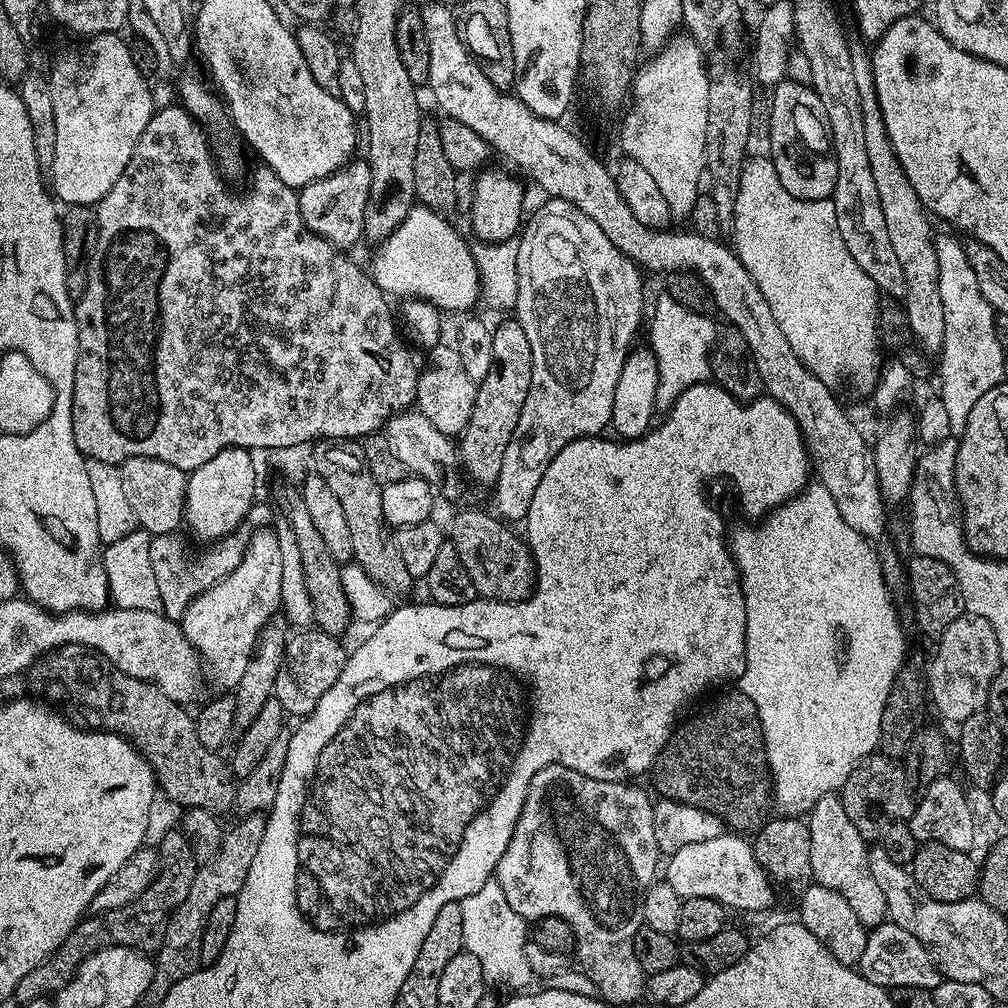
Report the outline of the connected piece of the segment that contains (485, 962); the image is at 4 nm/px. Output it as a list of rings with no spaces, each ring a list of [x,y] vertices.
[[[495,878],[488,880],[486,886],[474,890],[466,898],[459,900],[462,906],[462,942],[464,951],[474,954],[482,962],[484,979],[489,985],[505,984],[508,990],[524,990],[533,983],[530,962],[526,962],[526,947],[530,942],[529,925],[510,907],[506,893]]]

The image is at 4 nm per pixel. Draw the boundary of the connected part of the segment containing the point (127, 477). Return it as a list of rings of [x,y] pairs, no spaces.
[[[130,456],[119,465],[119,469],[122,490],[135,514],[137,525],[155,536],[175,533],[184,520],[189,475],[168,462],[145,456]]]

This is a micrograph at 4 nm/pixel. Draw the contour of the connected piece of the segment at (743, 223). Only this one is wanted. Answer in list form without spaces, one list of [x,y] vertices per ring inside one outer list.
[[[771,158],[764,160],[745,159],[740,170],[740,185],[736,201],[732,207],[731,247],[742,265],[750,272],[750,277],[762,290],[762,298],[774,314],[774,322],[786,334],[790,350],[798,354],[800,361],[811,370],[818,379],[827,381],[828,376],[845,372],[848,380],[864,394],[871,393],[880,377],[882,363],[882,345],[878,317],[882,311],[881,293],[875,282],[868,277],[866,270],[850,258],[842,234],[838,234],[838,218],[834,202],[826,200],[803,200],[794,198],[778,178]]]

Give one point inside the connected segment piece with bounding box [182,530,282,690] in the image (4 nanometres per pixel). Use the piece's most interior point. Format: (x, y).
(223, 623)

